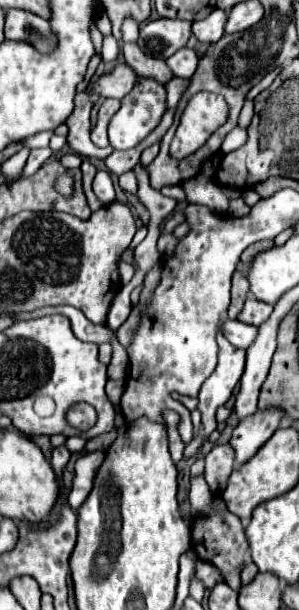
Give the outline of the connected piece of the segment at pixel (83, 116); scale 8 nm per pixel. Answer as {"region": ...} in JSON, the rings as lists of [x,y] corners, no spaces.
{"region":[[[77,93],[75,95],[75,109],[65,121],[67,127],[69,127],[67,145],[77,155],[85,155],[89,159],[105,159],[114,149],[110,145],[105,148],[95,147],[93,141],[89,139],[89,129],[91,129],[91,123],[89,123],[89,113],[91,113],[89,95],[91,93]]]}

